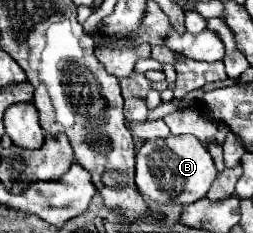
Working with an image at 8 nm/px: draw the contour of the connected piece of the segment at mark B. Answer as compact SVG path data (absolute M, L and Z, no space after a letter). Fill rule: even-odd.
M170 135L166 139L146 141L136 153L136 187L142 197L156 203L194 203L206 197L216 175L218 169L206 145L190 135Z

